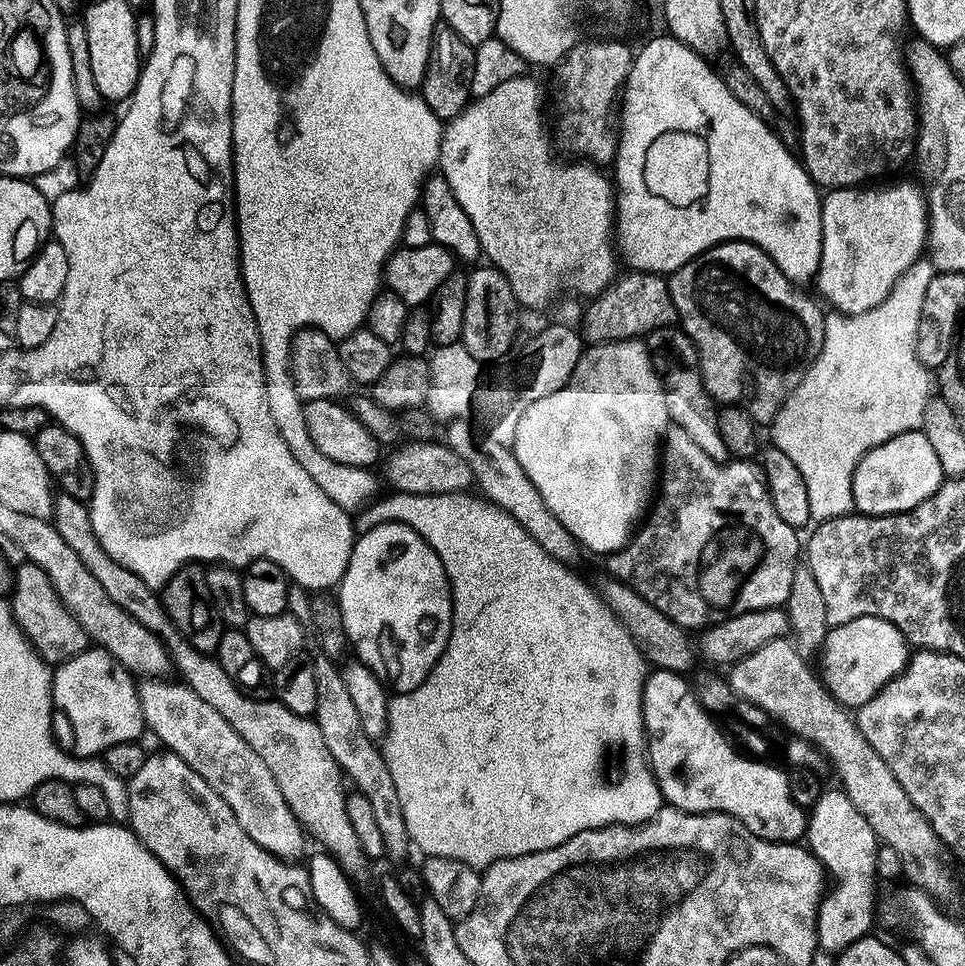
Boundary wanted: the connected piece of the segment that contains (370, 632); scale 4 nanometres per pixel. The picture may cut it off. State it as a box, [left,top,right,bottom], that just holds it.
[338,524,452,694]

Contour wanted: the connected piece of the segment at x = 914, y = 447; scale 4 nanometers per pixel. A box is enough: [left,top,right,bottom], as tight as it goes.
[852,431,945,516]

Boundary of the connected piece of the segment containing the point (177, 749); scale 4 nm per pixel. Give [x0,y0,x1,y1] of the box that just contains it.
[139,678,306,861]

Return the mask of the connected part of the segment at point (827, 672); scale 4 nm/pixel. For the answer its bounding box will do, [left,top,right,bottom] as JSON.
[818,616,910,710]

